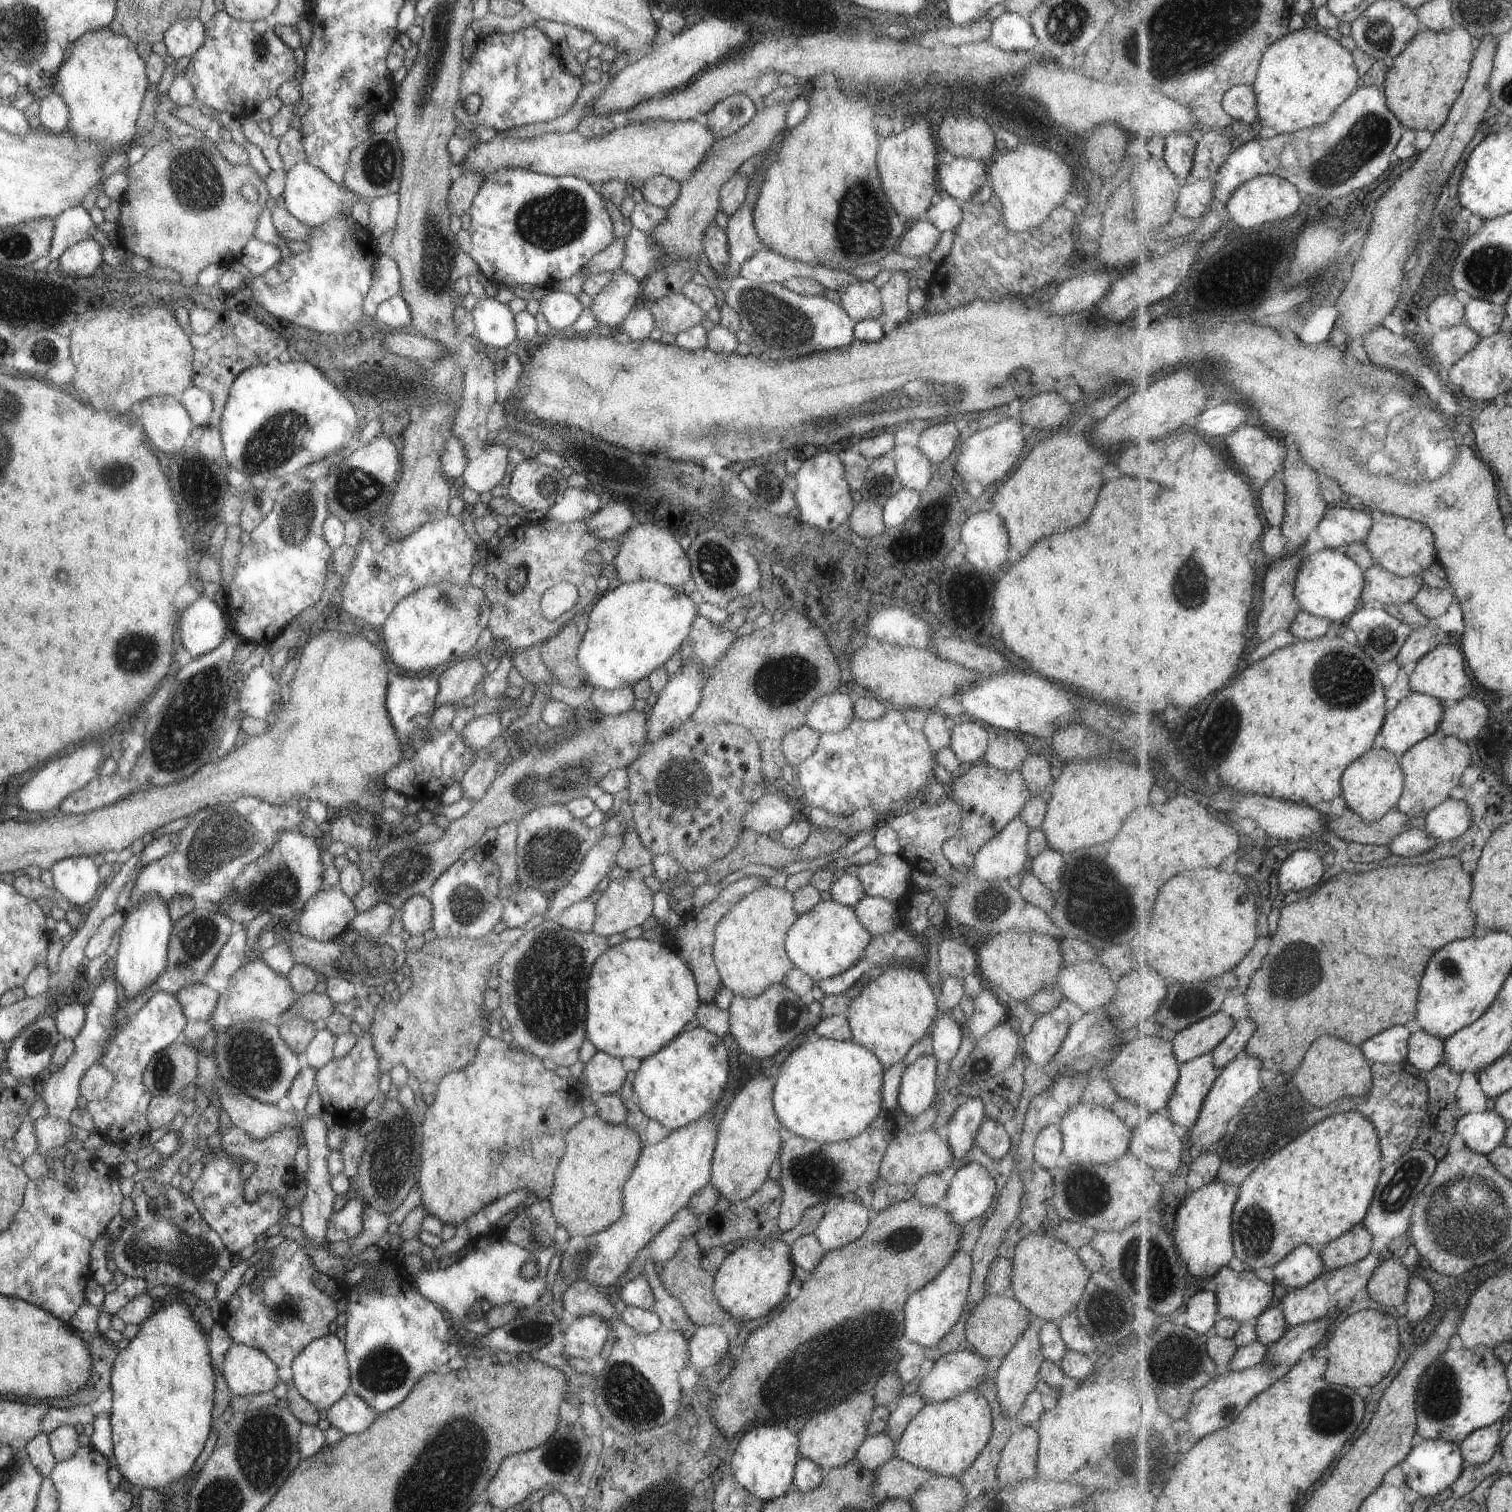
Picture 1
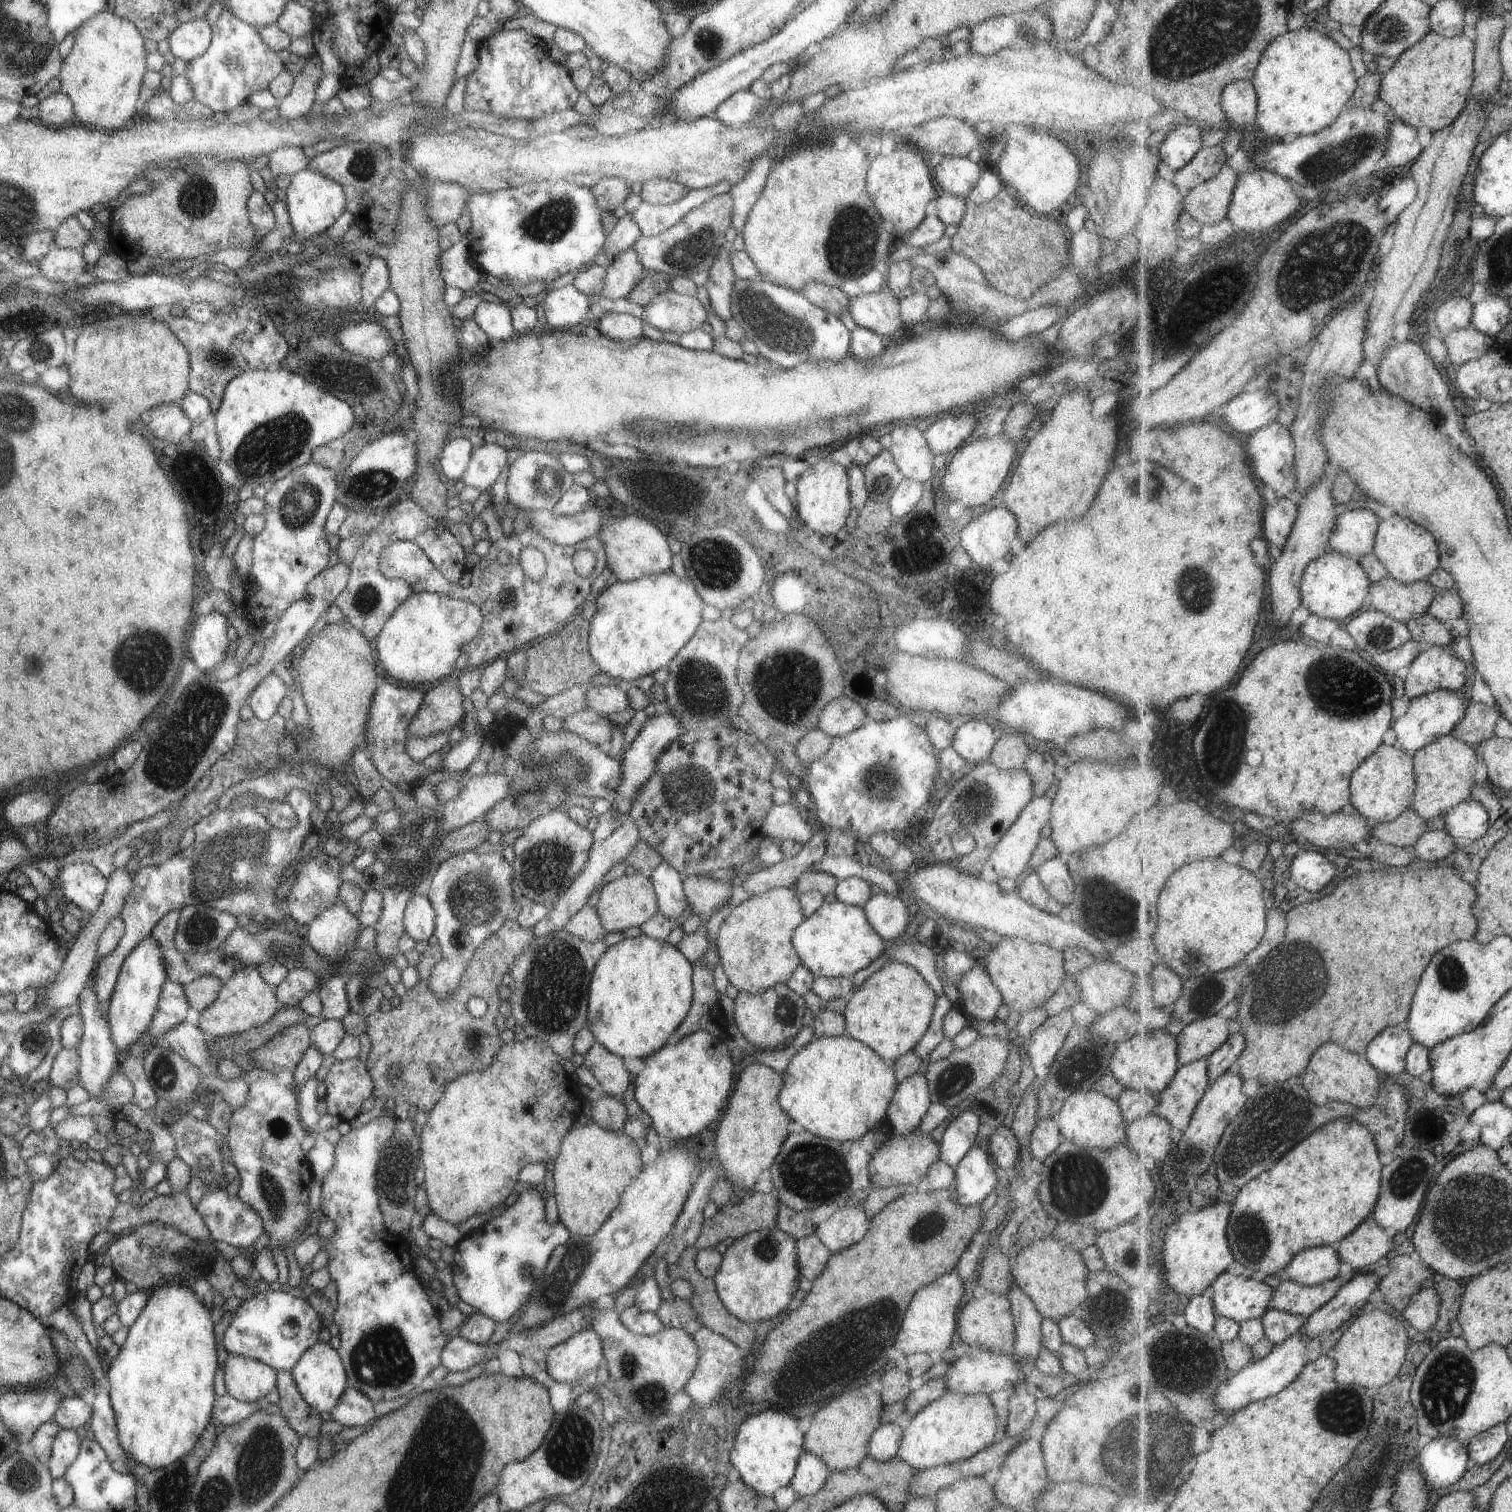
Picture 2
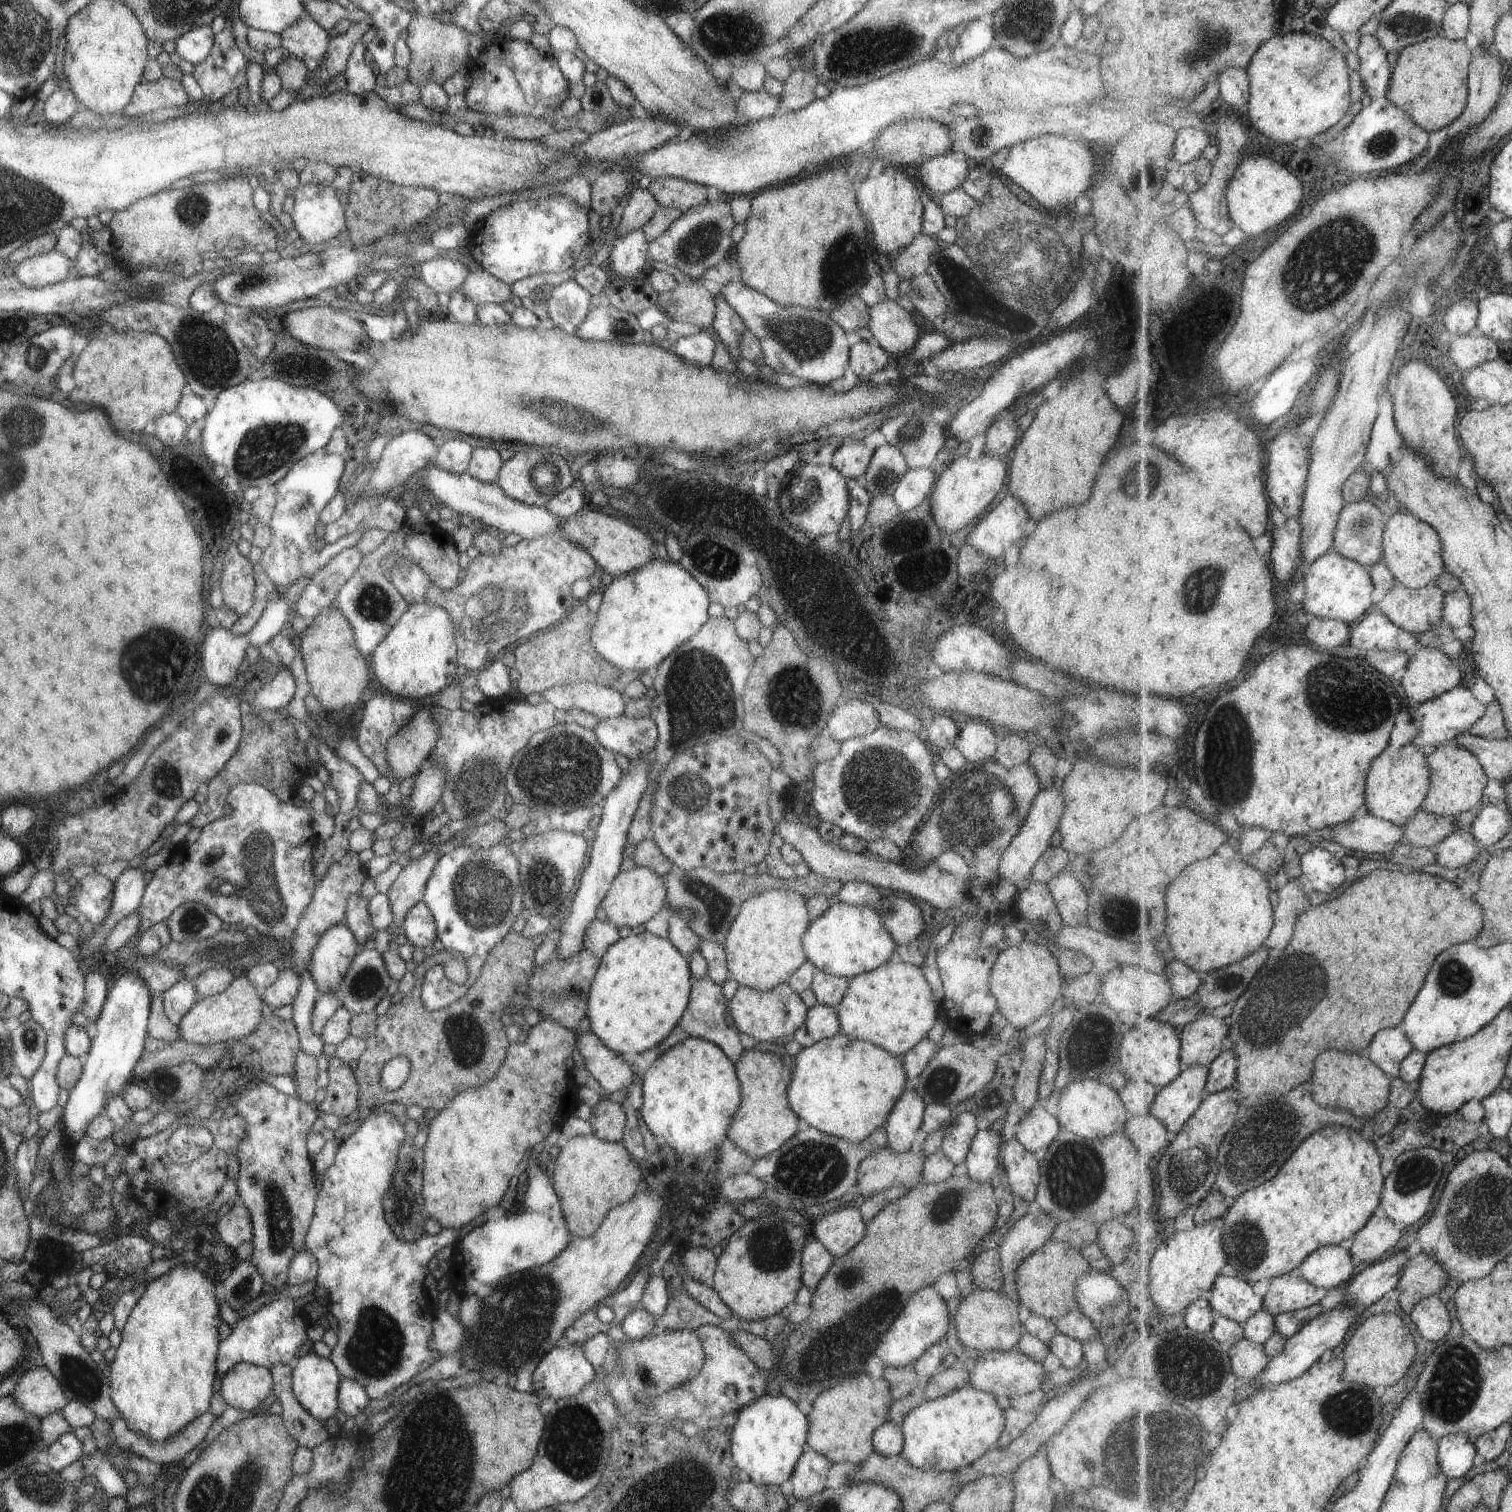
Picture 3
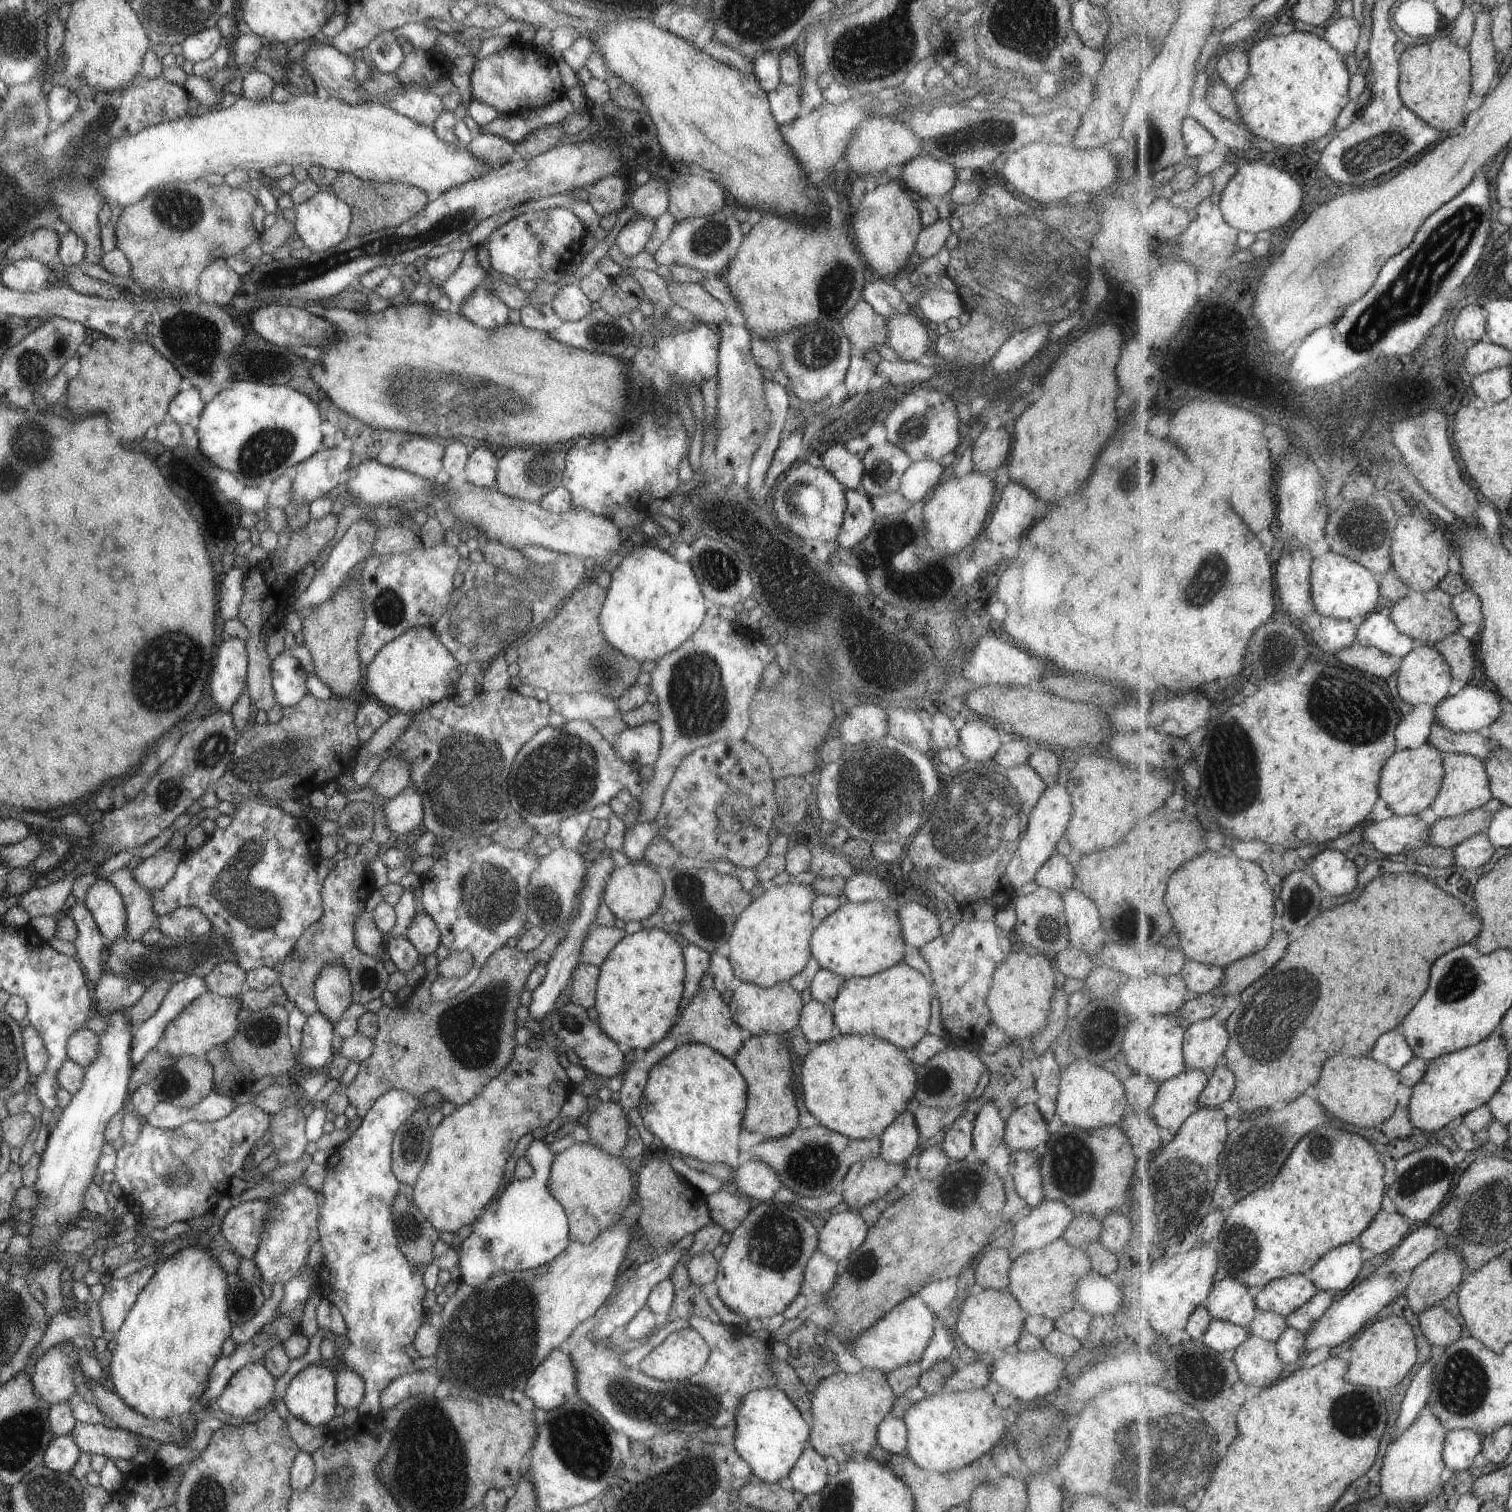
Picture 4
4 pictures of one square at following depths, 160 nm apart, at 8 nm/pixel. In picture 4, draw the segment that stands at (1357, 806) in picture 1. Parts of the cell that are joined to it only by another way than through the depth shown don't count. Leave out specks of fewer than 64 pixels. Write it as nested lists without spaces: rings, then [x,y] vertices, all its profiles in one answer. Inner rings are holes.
[[[1427,742],[1416,749],[1397,752],[1387,761],[1380,783],[1381,801],[1385,800],[1398,815],[1418,815],[1434,804],[1446,778],[1445,753]]]

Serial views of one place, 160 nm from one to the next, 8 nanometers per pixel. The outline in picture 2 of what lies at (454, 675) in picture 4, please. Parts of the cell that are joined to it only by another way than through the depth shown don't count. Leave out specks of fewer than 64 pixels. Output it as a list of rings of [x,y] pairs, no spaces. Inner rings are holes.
[[[434,592],[411,593],[383,623],[375,637],[379,666],[405,684],[431,684],[455,672],[460,646],[477,634],[482,612],[471,603]]]

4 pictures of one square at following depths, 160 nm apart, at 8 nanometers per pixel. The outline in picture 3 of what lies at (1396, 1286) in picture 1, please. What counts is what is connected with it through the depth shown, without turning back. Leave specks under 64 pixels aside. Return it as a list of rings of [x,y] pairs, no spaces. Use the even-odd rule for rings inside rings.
[[[1420,1252],[1411,1257],[1404,1268],[1397,1288],[1400,1292],[1399,1306],[1411,1316],[1419,1302],[1441,1294],[1452,1280],[1450,1272],[1436,1258]]]

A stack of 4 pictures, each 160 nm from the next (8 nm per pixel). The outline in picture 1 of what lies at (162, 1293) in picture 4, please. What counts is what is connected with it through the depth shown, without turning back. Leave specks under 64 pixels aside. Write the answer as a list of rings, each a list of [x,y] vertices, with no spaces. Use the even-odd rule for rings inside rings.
[[[176,1297],[170,1302],[157,1305],[150,1315],[147,1315],[139,1325],[139,1330],[133,1338],[128,1340],[128,1344],[123,1349],[118,1349],[113,1358],[110,1369],[110,1389],[111,1389],[111,1408],[110,1420],[110,1440],[112,1442],[112,1454],[115,1457],[116,1466],[122,1477],[122,1484],[129,1487],[134,1492],[140,1489],[151,1488],[160,1489],[171,1481],[176,1481],[179,1477],[187,1474],[195,1462],[199,1452],[209,1436],[210,1424],[212,1421],[212,1404],[214,1399],[214,1370],[212,1369],[209,1351],[207,1347],[208,1333],[204,1333],[198,1325],[191,1311],[183,1301]]]

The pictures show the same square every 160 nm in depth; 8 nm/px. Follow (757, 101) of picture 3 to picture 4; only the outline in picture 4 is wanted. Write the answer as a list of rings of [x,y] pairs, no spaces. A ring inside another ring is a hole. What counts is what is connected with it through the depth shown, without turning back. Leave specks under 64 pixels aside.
[[[777,83],[773,90],[766,93],[766,103],[778,125],[791,122],[800,113],[798,92],[792,85]]]

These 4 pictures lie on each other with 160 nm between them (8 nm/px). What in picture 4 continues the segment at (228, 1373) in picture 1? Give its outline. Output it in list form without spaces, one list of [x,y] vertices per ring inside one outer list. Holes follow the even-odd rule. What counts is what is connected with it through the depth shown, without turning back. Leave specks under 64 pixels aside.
[[[261,1360],[244,1364],[231,1375],[211,1407],[243,1418],[273,1402],[275,1382]]]

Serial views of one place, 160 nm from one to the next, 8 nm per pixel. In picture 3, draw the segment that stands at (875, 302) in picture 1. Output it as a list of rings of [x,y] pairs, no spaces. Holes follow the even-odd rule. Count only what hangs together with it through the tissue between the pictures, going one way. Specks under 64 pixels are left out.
[[[888,298],[868,307],[867,328],[873,341],[897,358],[907,357],[919,336],[909,313]]]

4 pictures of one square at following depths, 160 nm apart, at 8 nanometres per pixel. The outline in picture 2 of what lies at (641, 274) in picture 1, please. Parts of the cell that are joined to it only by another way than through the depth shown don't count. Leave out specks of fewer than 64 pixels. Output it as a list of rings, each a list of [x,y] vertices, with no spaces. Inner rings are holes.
[[[721,193],[693,207],[667,230],[651,236],[640,234],[631,248],[637,253],[637,260],[645,272],[657,271],[670,277],[690,277],[695,272],[707,270],[714,255],[723,246],[728,246],[723,235],[730,226],[731,207],[730,195]]]

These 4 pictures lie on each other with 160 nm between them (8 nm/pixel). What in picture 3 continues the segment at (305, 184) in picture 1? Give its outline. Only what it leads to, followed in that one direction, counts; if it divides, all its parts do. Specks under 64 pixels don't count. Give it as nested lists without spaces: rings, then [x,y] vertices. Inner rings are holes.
[[[308,184],[291,192],[294,203],[290,212],[291,222],[298,236],[307,244],[321,245],[338,236],[344,230],[344,209],[337,199],[338,192],[331,185]]]

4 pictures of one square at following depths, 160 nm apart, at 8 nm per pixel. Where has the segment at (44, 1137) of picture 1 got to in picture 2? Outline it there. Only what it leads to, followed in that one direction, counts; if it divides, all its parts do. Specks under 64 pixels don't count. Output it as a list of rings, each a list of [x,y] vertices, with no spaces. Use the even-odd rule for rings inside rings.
[[[67,1116],[52,1126],[55,1136],[60,1140],[74,1146],[84,1146],[84,1142],[97,1131],[97,1126],[90,1116]]]

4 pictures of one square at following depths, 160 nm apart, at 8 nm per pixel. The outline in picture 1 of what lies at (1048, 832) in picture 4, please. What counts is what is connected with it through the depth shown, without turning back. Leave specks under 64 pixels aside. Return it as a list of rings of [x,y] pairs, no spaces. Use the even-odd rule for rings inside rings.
[[[1015,815],[994,837],[984,842],[974,854],[969,869],[986,881],[1019,876],[1027,860],[1026,840],[1030,828]]]

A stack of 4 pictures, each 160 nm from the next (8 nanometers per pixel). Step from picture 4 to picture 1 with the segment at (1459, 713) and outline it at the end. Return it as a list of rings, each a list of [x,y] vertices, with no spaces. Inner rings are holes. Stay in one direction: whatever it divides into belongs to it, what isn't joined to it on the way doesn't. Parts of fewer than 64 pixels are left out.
[[[1421,693],[1407,696],[1387,716],[1384,727],[1381,728],[1380,734],[1384,739],[1382,747],[1402,757],[1410,748],[1440,730],[1445,709],[1443,701],[1436,696]]]

